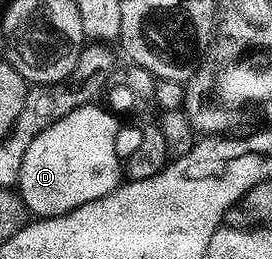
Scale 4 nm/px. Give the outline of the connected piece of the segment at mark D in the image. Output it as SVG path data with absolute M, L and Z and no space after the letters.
M97 103L80 105L71 115L63 115L47 131L35 135L31 147L27 147L27 155L23 155L23 163L19 171L16 188L23 203L34 218L58 217L67 215L67 211L75 211L75 207L83 207L83 203L91 203L95 199L103 199L112 189L117 188L123 177L123 161L117 158L117 121Z

